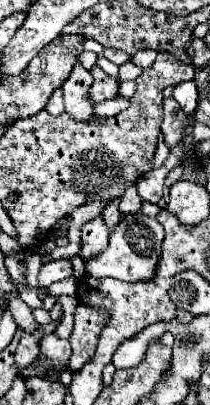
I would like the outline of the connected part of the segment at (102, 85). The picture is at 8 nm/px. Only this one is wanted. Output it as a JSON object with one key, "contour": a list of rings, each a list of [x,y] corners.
{"contour":[[[100,65],[92,67],[92,75],[94,75],[94,85],[90,89],[90,97],[92,97],[94,103],[106,101],[106,99],[114,99],[118,95],[120,81],[116,77],[110,77],[108,73],[104,73],[100,69]]]}

